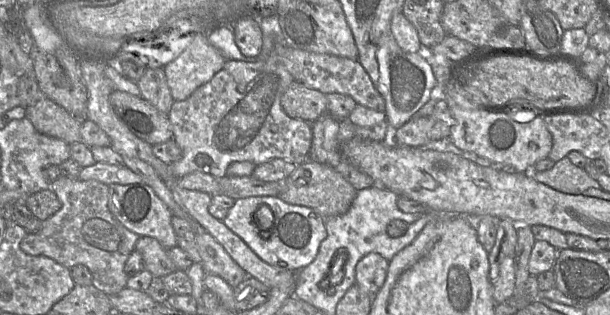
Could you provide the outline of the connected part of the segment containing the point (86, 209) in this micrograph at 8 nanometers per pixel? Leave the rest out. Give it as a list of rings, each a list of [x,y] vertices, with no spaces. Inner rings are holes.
[[[60,175],[50,188],[62,206],[43,221],[40,232],[25,236],[21,249],[32,256],[48,257],[68,269],[84,265],[92,275],[92,285],[108,296],[115,295],[126,287],[129,276],[125,264],[140,236],[128,230],[110,211],[108,185]]]

